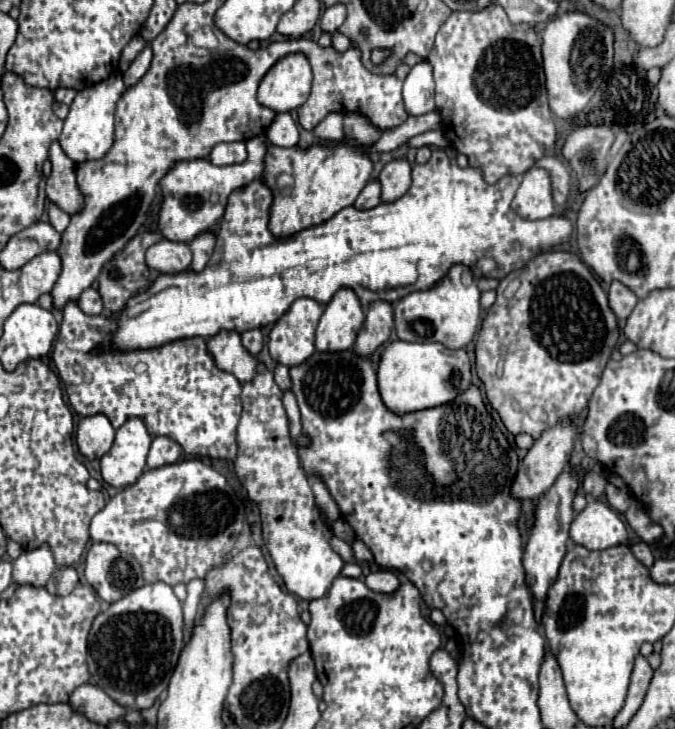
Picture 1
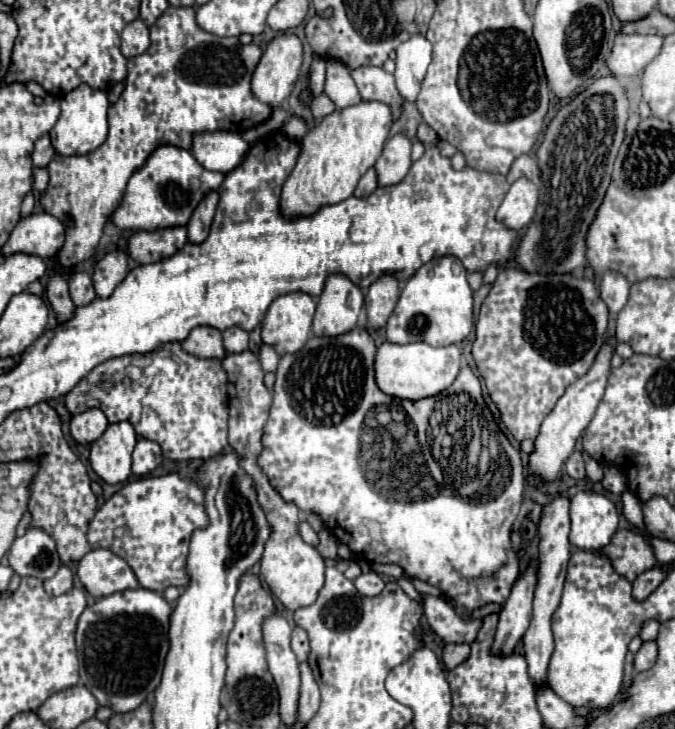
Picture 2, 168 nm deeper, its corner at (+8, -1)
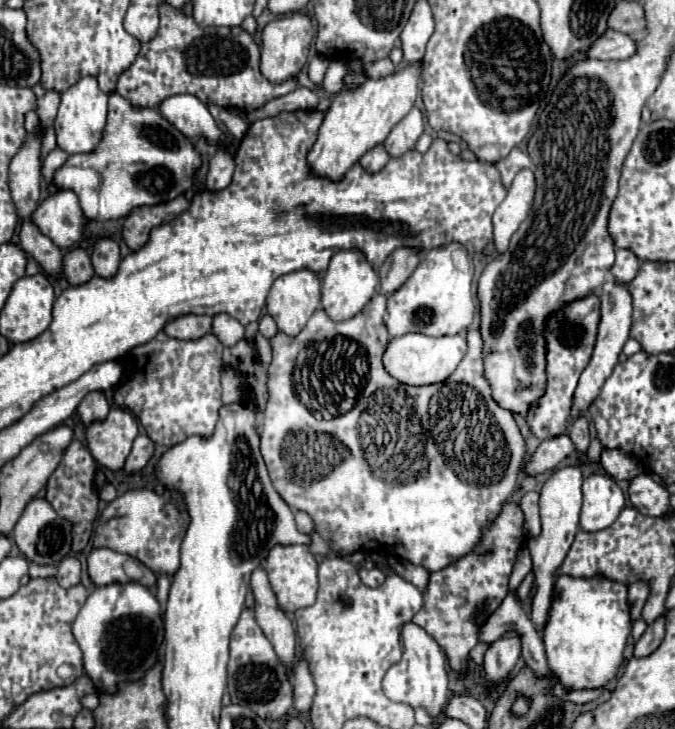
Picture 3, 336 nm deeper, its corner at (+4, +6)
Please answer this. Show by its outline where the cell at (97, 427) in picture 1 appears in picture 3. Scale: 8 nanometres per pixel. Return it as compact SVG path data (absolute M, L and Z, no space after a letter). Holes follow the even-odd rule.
M91 392L91 394L87 394L83 400L81 400L81 404L77 406L77 414L79 414L79 418L81 418L81 422L85 424L85 426L89 426L91 422L101 422L101 420L105 420L107 418L107 414L109 414L109 402L107 402L107 398L105 398L105 394L103 392Z

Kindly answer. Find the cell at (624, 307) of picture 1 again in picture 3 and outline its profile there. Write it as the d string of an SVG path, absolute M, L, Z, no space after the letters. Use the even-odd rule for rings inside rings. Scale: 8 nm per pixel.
M629 250L615 252L615 264L611 266L611 276L617 284L629 284L639 270L639 260Z

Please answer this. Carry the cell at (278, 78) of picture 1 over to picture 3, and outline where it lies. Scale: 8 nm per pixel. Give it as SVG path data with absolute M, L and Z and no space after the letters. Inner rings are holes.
M293 12L289 16L277 18L269 22L263 30L263 46L261 46L261 74L271 84L281 84L299 74L299 70L307 62L309 44L311 44L311 20L299 12Z

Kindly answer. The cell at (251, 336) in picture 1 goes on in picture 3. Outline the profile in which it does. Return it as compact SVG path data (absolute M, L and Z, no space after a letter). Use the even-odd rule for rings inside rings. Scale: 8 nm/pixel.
M221 314L213 316L213 334L221 340L223 346L235 346L245 334L245 326L229 314Z

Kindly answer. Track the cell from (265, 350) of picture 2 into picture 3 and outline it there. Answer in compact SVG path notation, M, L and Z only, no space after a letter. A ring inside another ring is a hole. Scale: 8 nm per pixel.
M265 314L265 316L261 318L261 322L259 322L259 332L261 332L267 340L271 340L271 338L277 334L277 326L275 326L275 322L273 322L273 318L271 318L269 314Z

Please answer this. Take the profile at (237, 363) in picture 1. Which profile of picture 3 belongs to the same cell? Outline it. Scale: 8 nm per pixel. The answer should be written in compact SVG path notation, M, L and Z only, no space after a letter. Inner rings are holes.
M179 316L173 320L173 324L167 324L165 328L167 336L173 336L177 340L199 340L205 334L213 332L213 318L211 316Z

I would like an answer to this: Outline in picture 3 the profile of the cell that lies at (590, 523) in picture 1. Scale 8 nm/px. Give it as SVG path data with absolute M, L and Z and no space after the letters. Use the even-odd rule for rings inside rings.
M591 474L583 480L581 530L597 532L611 526L625 508L621 488L607 474Z

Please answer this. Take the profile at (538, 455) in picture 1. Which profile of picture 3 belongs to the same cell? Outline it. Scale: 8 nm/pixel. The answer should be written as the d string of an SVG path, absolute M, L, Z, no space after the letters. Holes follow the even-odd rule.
M607 280L601 288L601 322L599 322L595 352L593 352L591 362L583 370L579 384L575 388L573 404L571 404L571 420L577 420L579 416L583 416L589 410L589 406L595 402L595 398L599 396L605 380L611 376L613 368L619 362L619 354L623 350L623 344L629 340L629 328L631 328L631 296L627 292L627 286L621 286L613 280Z

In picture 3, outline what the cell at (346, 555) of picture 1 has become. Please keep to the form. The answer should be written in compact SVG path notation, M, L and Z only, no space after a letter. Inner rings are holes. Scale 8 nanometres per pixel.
M295 512L295 522L297 522L297 530L303 532L303 534L315 532L315 522L311 520L309 514L305 514L305 512Z

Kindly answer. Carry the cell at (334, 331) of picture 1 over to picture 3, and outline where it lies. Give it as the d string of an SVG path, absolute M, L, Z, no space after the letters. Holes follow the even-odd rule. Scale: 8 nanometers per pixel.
M353 250L337 252L329 262L329 268L323 278L323 288L321 288L323 310L335 322L349 320L357 312L361 312L361 308L365 308L365 304L377 292L377 286L379 286L379 276L373 268L369 268L369 262L365 260L365 256L361 256L361 252L353 252Z

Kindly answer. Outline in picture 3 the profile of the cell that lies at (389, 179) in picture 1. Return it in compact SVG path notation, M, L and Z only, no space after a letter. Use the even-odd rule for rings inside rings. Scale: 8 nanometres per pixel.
M413 108L387 136L383 142L387 154L391 158L399 158L405 152L413 150L417 144L417 138L423 134L423 114L419 108Z

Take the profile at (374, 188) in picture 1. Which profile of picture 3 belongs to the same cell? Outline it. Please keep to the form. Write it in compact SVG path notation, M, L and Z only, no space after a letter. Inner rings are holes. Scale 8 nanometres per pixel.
M375 146L373 150L369 150L361 160L359 164L369 172L369 174L375 174L379 170L383 170L383 166L389 162L389 154L385 152L383 146Z

